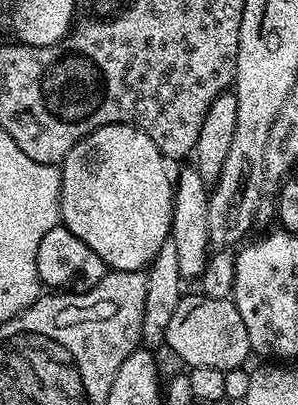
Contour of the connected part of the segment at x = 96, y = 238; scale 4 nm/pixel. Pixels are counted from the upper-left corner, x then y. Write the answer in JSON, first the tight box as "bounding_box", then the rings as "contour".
{"bounding_box":[60,125,174,273],"contour":[[[107,125],[101,129],[94,130],[90,135],[86,135],[76,146],[64,156],[62,168],[60,169],[60,178],[62,179],[62,187],[60,188],[60,220],[71,233],[78,235],[78,239],[82,239],[82,243],[86,243],[86,247],[90,247],[90,251],[94,251],[94,255],[98,255],[98,259],[102,259],[102,263],[109,270],[117,273],[135,273],[143,270],[143,265],[148,265],[160,253],[160,248],[167,246],[170,241],[172,232],[172,198],[174,196],[174,177],[170,172],[169,166],[166,164],[166,158],[160,154],[158,147],[154,147],[154,139],[150,139],[150,135],[146,135],[146,131],[142,131],[133,125]]]}

